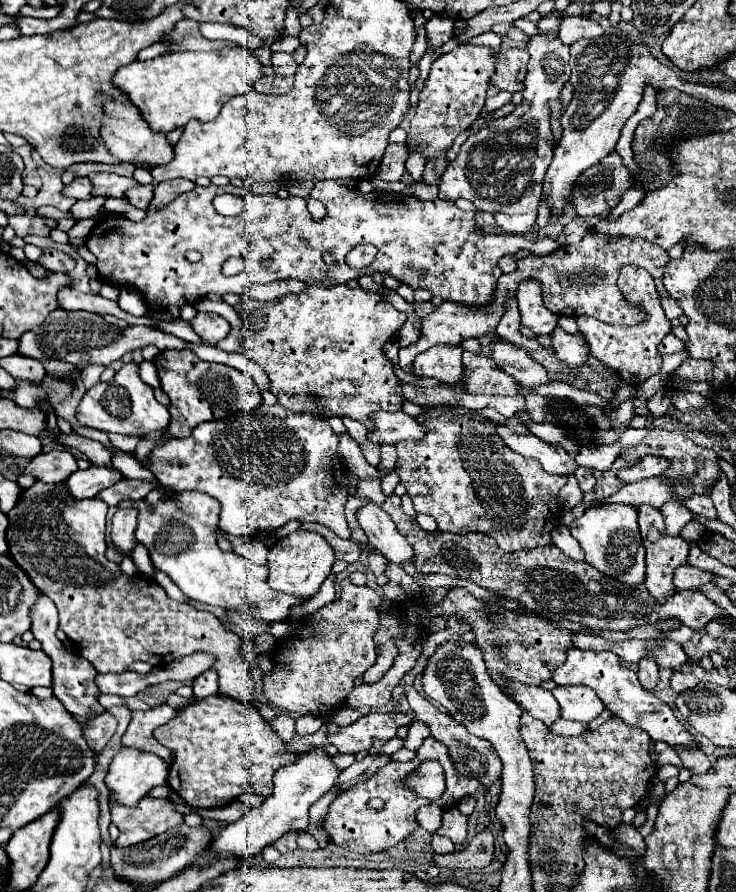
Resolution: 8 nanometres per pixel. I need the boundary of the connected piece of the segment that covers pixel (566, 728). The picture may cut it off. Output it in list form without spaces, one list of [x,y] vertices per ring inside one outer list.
[[[558,718],[558,720],[550,726],[550,732],[562,734],[562,736],[578,736],[578,734],[582,734],[586,728],[588,728],[588,726],[582,724],[582,722],[572,722],[572,720]]]

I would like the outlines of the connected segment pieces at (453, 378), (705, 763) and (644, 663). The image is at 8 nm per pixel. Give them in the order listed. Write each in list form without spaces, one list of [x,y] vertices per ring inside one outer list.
[[[432,346],[428,352],[416,356],[414,374],[438,378],[444,384],[456,384],[464,374],[462,352],[462,346]]]
[[[676,750],[684,762],[684,766],[692,772],[692,774],[704,774],[710,770],[712,762],[708,760],[708,756],[702,750]]]
[[[646,656],[638,662],[638,678],[640,678],[640,684],[648,690],[648,692],[654,692],[654,686],[658,682],[658,664],[652,656]]]

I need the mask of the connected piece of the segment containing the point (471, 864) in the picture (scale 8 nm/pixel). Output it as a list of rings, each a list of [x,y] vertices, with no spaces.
[[[486,828],[480,834],[476,834],[466,848],[444,856],[438,854],[434,862],[442,868],[452,870],[482,870],[492,862],[492,856],[494,856],[494,836]]]

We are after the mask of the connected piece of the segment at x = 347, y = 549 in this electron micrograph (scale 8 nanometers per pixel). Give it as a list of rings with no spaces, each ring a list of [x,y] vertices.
[[[302,524],[300,526],[302,530],[312,530],[316,534],[320,534],[334,550],[336,558],[338,560],[344,560],[344,562],[356,562],[360,558],[360,546],[354,542],[354,540],[342,540],[338,538],[336,534],[332,534],[332,530],[320,526],[320,524]]]

